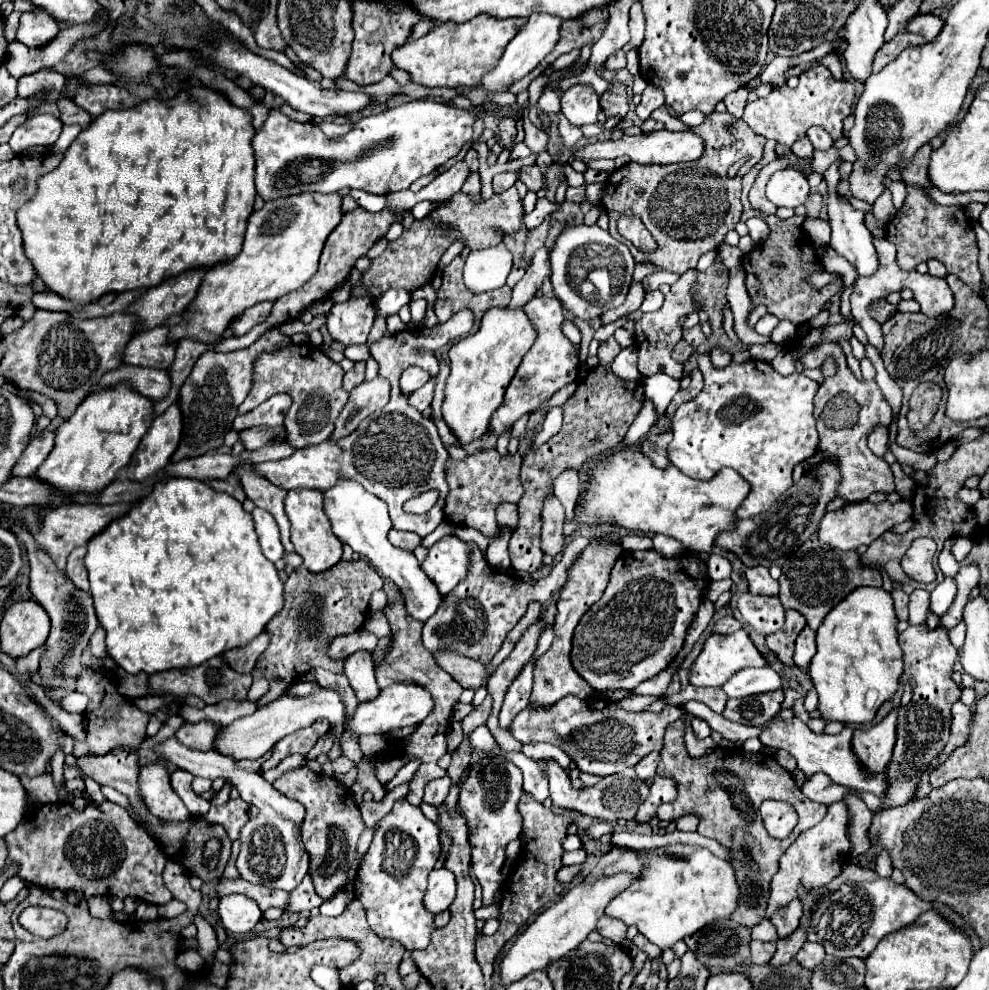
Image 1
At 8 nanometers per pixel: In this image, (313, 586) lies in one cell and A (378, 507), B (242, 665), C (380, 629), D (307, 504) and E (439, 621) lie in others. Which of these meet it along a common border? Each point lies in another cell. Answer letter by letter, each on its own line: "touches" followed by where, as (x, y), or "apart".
A: touches (364, 560)
B: touches (264, 650)
C: touches (366, 618)
D: touches (320, 571)
E: apart

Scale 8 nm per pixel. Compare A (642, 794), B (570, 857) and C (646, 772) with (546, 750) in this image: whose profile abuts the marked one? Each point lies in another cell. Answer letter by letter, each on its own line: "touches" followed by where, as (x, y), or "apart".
A: touches (555, 761)
B: apart
C: apart

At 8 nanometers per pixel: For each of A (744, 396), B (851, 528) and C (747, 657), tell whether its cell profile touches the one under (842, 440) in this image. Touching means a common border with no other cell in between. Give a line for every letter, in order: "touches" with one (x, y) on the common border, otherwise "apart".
A: touches (815, 419)
B: touches (856, 501)
C: apart

